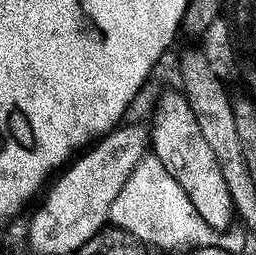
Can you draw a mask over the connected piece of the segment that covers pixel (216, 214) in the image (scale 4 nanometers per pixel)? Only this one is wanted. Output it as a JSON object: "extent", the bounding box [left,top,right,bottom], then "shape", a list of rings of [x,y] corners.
{"extent":[148,91,235,230],"shape":[[[181,91],[166,92],[159,98],[158,109],[154,112],[154,130],[149,131],[148,140],[152,145],[152,155],[160,158],[160,162],[164,162],[164,170],[180,182],[180,190],[188,194],[192,206],[196,206],[196,214],[200,214],[210,228],[223,230],[230,223],[235,223],[232,194],[228,194],[228,185],[220,175],[220,165],[196,123],[196,114],[192,114]]]}

